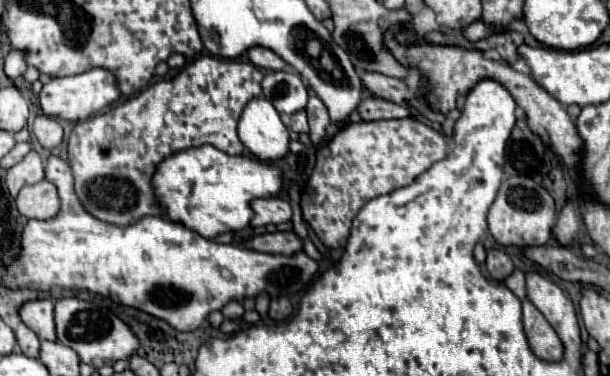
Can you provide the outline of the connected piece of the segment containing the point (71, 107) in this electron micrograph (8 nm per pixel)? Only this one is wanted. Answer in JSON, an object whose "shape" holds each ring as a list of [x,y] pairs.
{"shape":[[[93,68],[77,76],[65,76],[65,78],[53,78],[49,84],[41,90],[41,108],[47,116],[63,118],[63,120],[87,120],[95,112],[101,112],[105,106],[117,102],[121,98],[121,90],[117,86],[117,80],[113,72],[105,68]]]}

